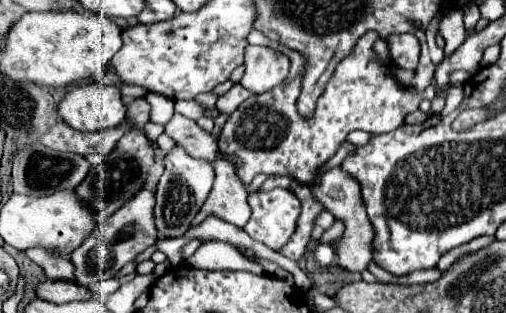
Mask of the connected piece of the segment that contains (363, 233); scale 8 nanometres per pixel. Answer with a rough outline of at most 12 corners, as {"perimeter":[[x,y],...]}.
{"perimeter":[[324,172],[310,192],[346,230],[338,266],[364,272],[372,260],[372,224],[360,186]]}

